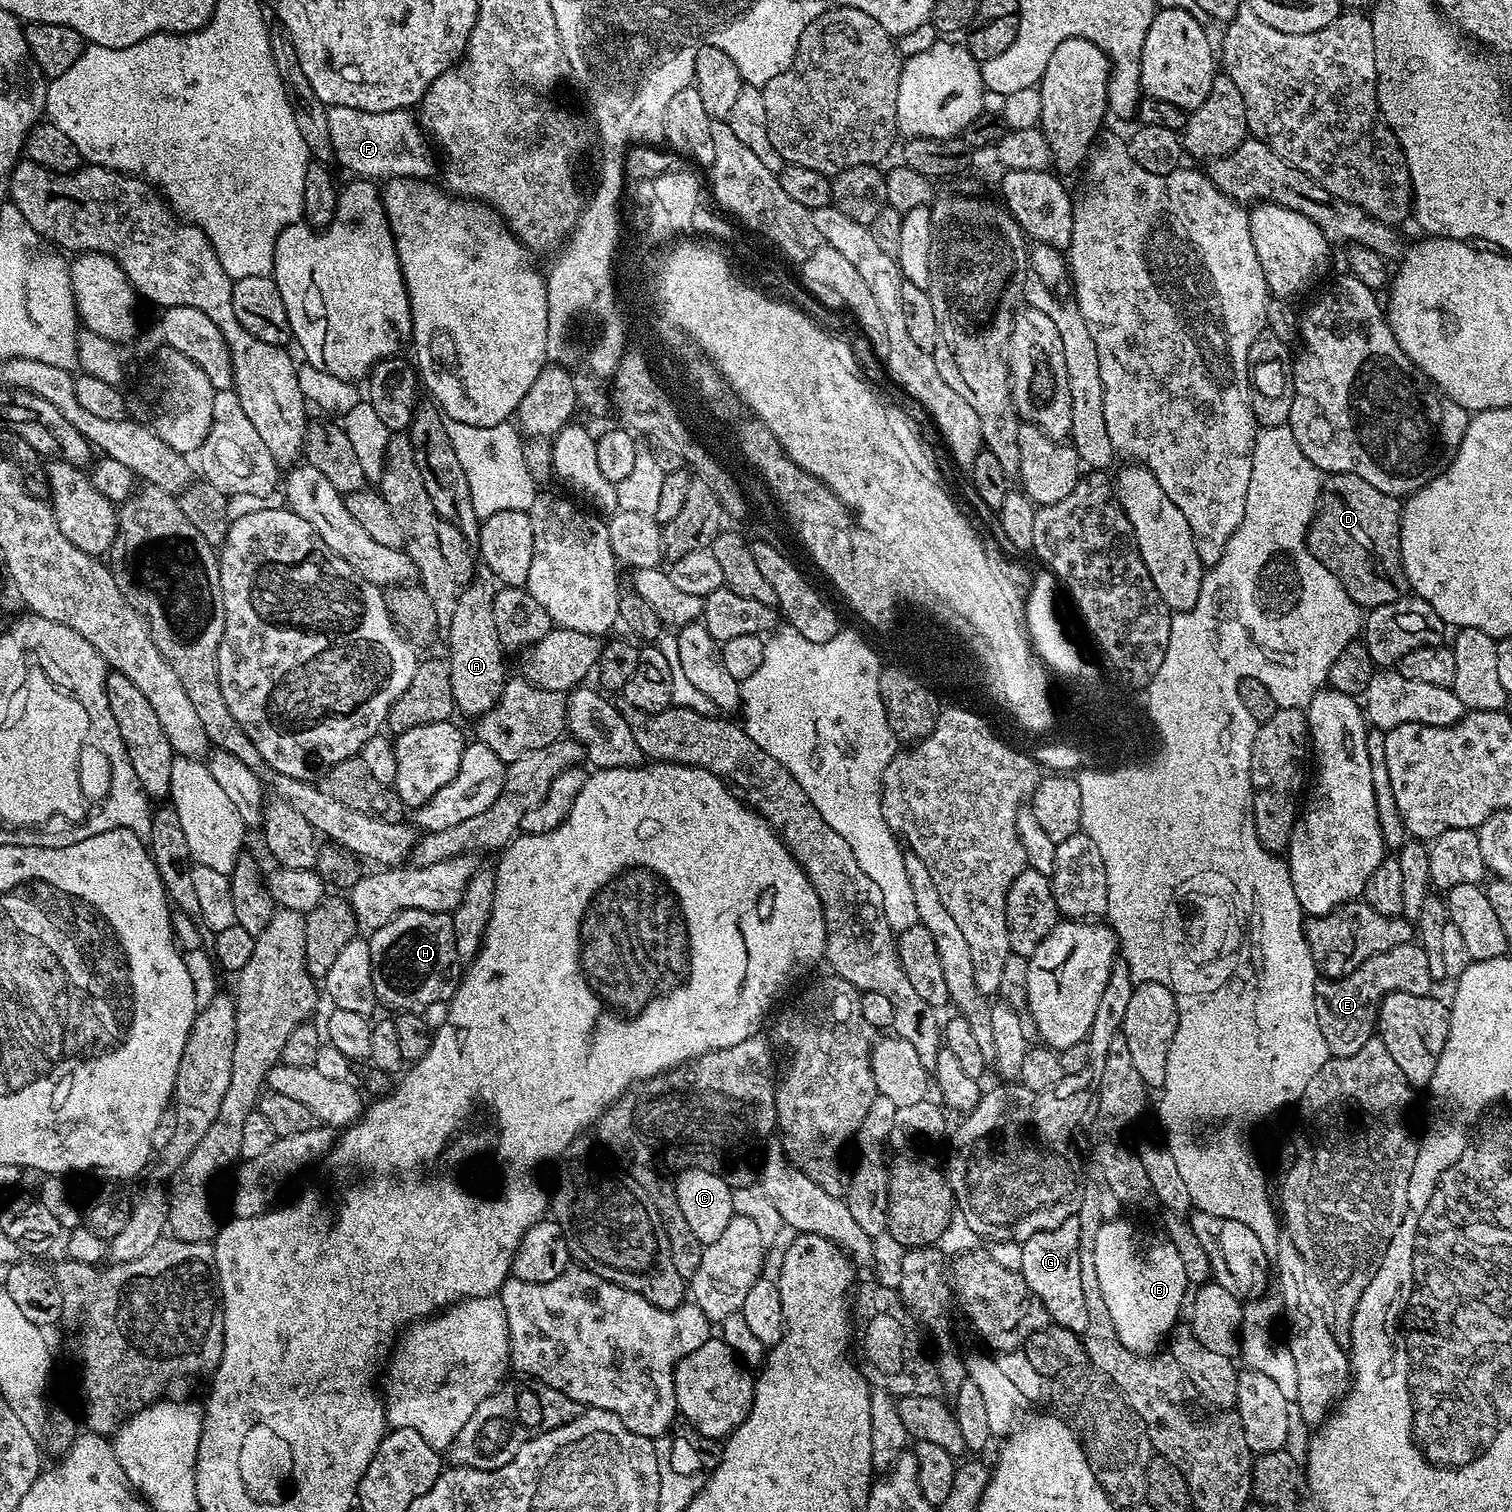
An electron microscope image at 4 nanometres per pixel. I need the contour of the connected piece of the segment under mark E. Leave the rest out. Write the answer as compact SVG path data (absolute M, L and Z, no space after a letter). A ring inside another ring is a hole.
M1419 942L1394 946L1394 950L1386 950L1382 954L1374 954L1374 958L1366 958L1362 966L1358 966L1348 976L1320 978L1316 982L1316 1013L1318 1026L1322 1026L1322 1038L1326 1038L1326 1046L1332 1056L1349 1056L1358 1054L1368 1040L1373 1039L1377 1031L1377 1016L1380 1004L1387 995L1395 991L1405 994L1427 996L1433 991L1434 981L1430 974L1430 962L1426 959L1426 950Z

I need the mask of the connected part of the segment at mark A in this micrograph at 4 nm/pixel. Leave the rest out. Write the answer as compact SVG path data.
M479 559L470 583L456 599L454 614L446 630L448 653L446 659L451 676L456 708L473 718L479 718L498 703L508 673L504 668L504 649L500 645L494 619L494 598L500 587L490 566Z

